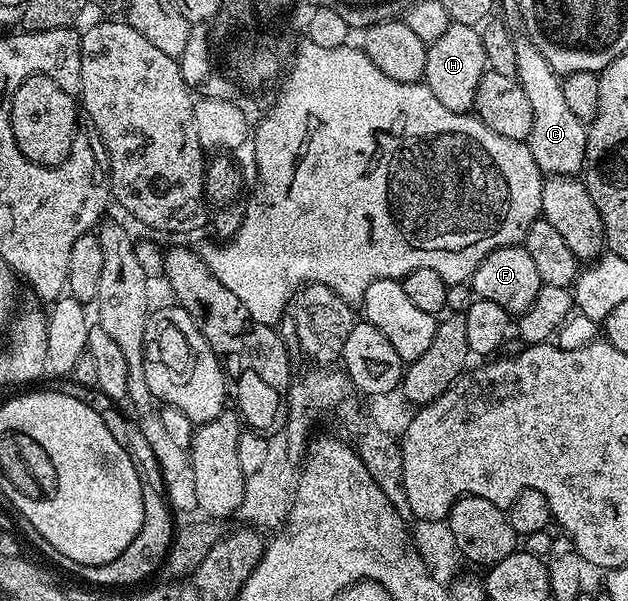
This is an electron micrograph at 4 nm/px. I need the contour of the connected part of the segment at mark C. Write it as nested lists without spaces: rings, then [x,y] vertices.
[[[516,37],[515,43],[517,85],[523,89],[525,96],[529,96],[529,104],[533,104],[533,128],[526,140],[528,148],[533,152],[533,160],[537,160],[537,168],[543,171],[544,175],[578,175],[587,160],[587,126],[577,120],[576,114],[569,109],[569,103],[565,101],[563,78],[551,67],[549,60],[545,60],[545,56],[537,52],[537,48],[527,37]]]

